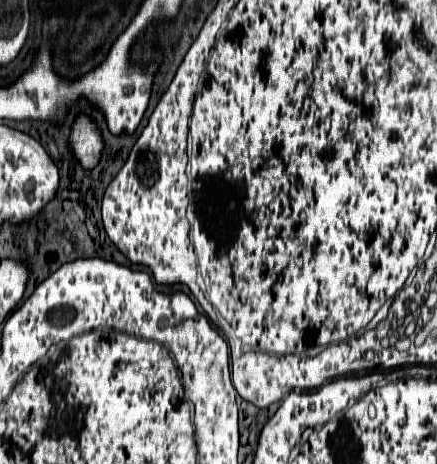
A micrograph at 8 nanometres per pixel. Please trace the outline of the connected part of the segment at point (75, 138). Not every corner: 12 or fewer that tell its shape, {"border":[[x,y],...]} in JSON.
{"border":[[76,116],[68,148],[84,170],[94,170],[104,136],[90,116]]}

